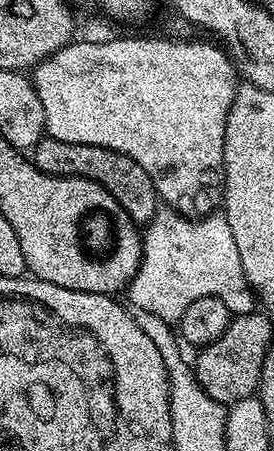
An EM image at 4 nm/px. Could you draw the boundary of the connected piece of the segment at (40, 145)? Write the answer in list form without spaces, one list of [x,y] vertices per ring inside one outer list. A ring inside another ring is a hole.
[[[45,135],[30,150],[30,160],[43,173],[55,177],[85,177],[98,183],[106,191],[110,191],[114,199],[118,199],[120,206],[134,222],[149,222],[158,208],[156,188],[150,175],[146,175],[146,171],[142,171],[142,167],[138,167],[138,163],[130,159],[130,155],[122,155],[110,147],[98,147],[90,143],[66,143],[62,139]]]

